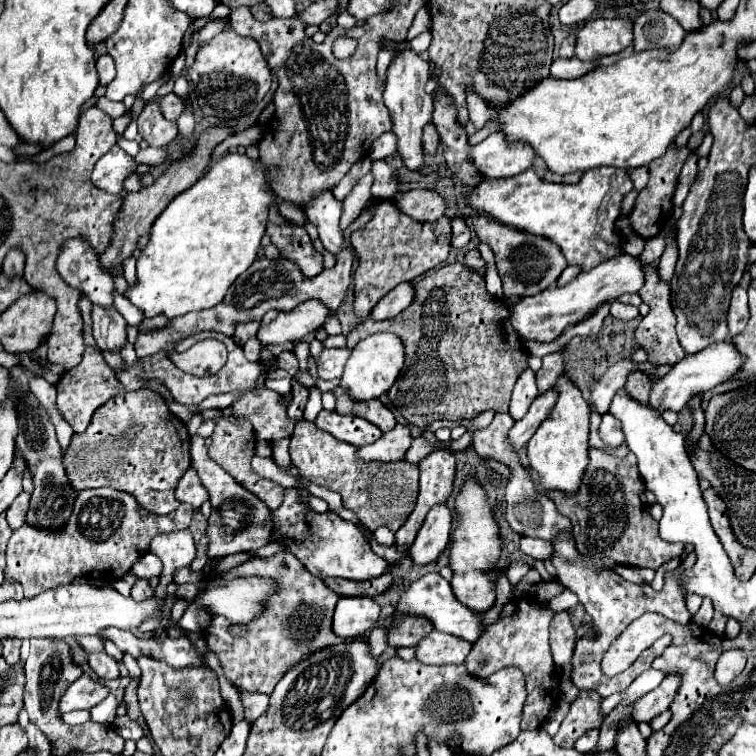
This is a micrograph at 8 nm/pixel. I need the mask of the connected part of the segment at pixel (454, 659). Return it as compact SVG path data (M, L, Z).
M433 630L415 646L415 658L423 664L437 664L437 666L463 664L469 650L471 650L469 642Z

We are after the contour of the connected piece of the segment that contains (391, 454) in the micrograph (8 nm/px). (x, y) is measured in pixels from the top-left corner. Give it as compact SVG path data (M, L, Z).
M397 424L393 430L385 432L377 442L359 448L355 456L363 462L397 462L405 458L409 446L411 446L409 428Z

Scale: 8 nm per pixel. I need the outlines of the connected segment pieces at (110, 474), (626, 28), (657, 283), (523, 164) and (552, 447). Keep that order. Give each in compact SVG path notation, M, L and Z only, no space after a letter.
M153 390L123 392L111 398L111 402L105 402L99 410L95 410L87 432L75 434L71 438L69 450L63 452L63 466L75 490L109 486L113 490L131 494L141 508L161 516L179 508L179 502L175 500L175 486L185 470L191 466L189 438L191 436L187 426L169 412L165 400L159 394L155 394Z
M625 18L589 20L577 32L575 56L583 62L623 52L633 42L633 26Z
M649 264L649 266L643 266L643 270L645 270L645 284L639 290L639 296L643 298L645 304L649 304L649 314L635 328L635 342L647 352L649 364L657 364L657 366L671 364L671 366L675 366L679 360L685 358L685 350L679 346L679 340L675 334L677 320L675 320L675 314L671 310L671 288L667 282L663 282L659 278L657 266Z
M493 132L481 144L473 146L469 154L471 164L485 180L517 176L531 168L533 158L535 158L535 152L531 150L531 146L525 146L525 144L511 146L501 132L499 134Z
M563 374L555 384L559 392L559 400L551 416L537 428L533 438L527 444L527 458L531 470L539 474L539 482L545 490L559 490L559 492L575 492L583 478L583 470L589 462L589 414L591 408L583 400L579 388L575 388L569 378Z

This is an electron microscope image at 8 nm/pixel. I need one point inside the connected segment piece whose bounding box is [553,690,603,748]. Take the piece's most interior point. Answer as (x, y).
(584, 714)

